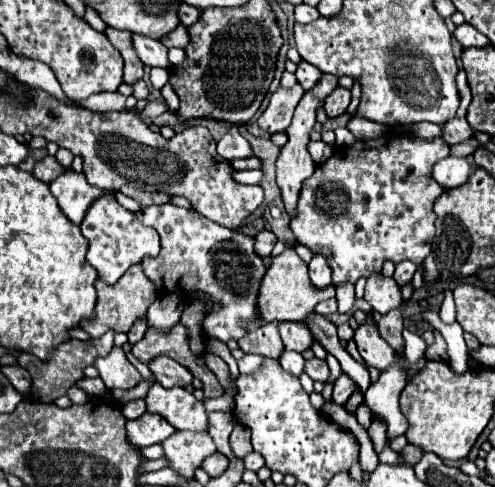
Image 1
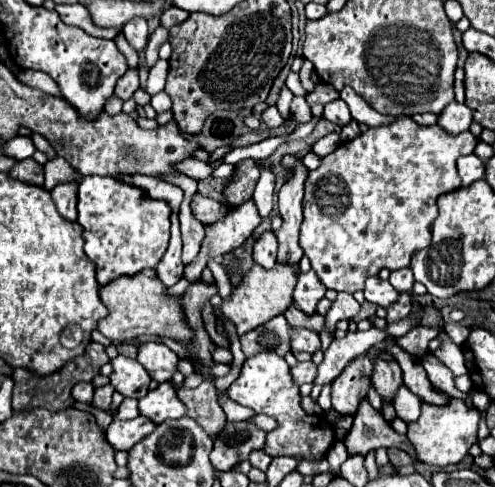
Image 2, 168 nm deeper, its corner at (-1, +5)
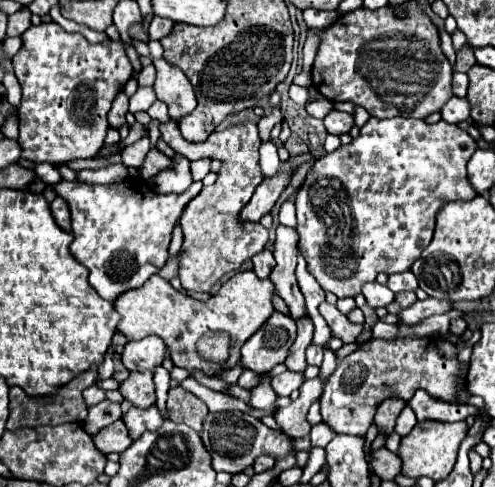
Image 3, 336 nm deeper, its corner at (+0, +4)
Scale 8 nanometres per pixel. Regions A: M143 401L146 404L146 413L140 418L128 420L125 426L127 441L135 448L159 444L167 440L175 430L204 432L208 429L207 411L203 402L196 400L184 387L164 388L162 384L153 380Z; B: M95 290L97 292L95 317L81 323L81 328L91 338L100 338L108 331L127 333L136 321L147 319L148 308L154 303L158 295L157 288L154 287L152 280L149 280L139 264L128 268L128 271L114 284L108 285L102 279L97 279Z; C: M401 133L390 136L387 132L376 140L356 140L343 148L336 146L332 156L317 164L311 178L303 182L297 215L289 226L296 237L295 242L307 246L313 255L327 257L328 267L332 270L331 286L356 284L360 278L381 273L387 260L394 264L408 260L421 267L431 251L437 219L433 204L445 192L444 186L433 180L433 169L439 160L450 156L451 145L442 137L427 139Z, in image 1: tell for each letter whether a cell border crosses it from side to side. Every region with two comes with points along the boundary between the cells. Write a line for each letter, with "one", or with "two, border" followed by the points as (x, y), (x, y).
A: two, border (146, 413), (161, 415), (175, 429)
B: one
C: one

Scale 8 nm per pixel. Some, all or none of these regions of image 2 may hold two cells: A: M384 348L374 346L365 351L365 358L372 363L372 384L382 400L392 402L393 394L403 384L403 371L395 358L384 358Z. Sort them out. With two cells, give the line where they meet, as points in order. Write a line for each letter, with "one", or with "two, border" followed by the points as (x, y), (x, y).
A: one

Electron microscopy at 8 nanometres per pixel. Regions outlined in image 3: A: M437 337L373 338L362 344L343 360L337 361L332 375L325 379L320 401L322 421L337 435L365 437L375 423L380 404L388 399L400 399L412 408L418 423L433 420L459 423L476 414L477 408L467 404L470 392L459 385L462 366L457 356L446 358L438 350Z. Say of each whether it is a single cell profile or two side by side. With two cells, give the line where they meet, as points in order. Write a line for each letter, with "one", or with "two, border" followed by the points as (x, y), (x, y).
A: two, border (407, 403), (420, 388), (441, 401), (466, 404)

